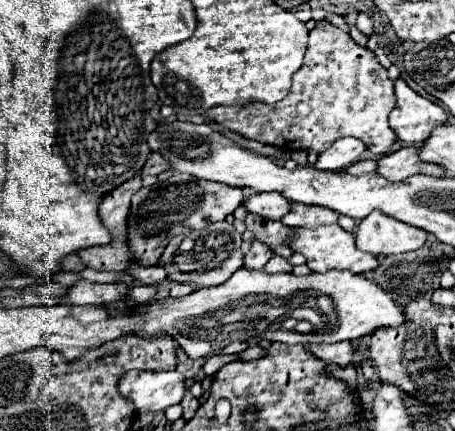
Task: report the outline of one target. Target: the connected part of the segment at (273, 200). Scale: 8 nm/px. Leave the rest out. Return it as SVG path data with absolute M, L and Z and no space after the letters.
M260 192L244 202L248 212L260 214L270 220L282 220L282 216L288 214L290 204L292 202L288 202L288 198L284 198L280 192Z

